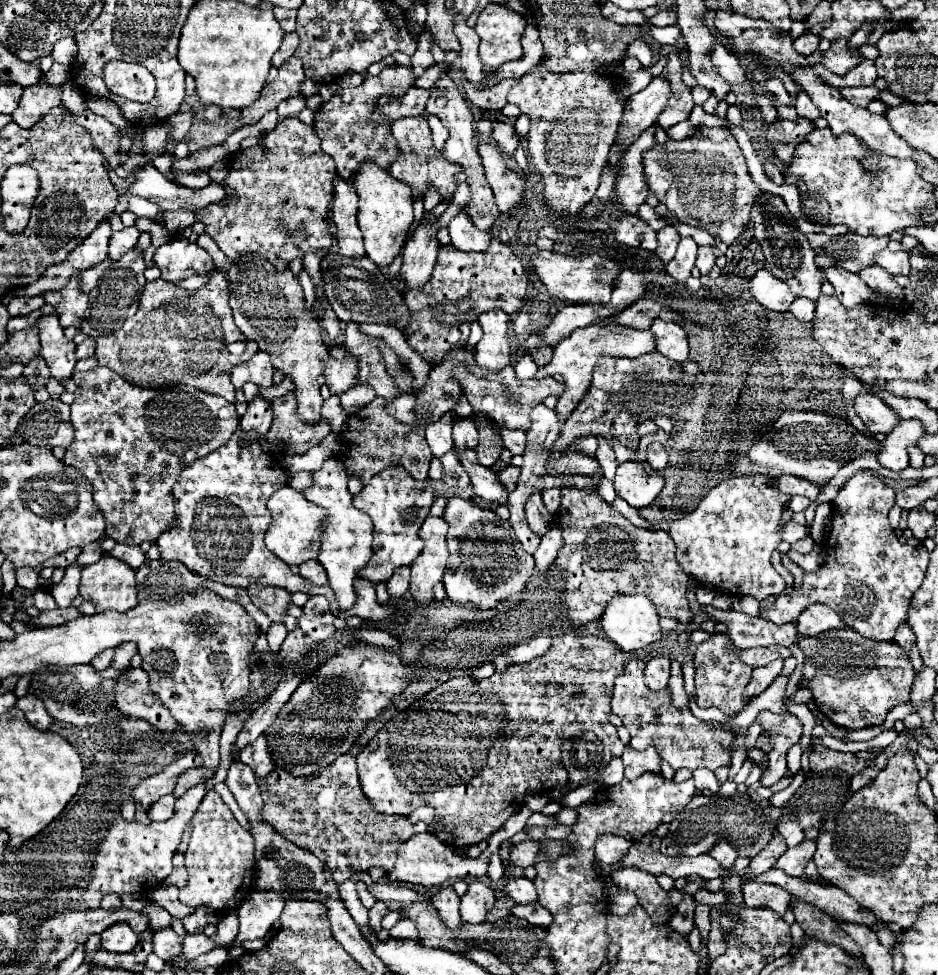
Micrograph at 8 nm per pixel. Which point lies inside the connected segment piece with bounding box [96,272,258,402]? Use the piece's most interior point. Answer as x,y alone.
167,342

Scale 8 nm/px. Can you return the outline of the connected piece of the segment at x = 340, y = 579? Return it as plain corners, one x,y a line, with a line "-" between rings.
328,458
318,472
312,476
312,486
304,490
304,498
322,506
326,510
326,516
322,520
324,536
320,540
320,554
318,562
328,572
330,586
338,598
340,608
350,608
356,600
354,592
354,580
356,580
356,568
362,568
368,562
368,556
372,554
372,526
368,524
368,516
352,506
352,494
346,488
348,474
344,470
344,464
338,458

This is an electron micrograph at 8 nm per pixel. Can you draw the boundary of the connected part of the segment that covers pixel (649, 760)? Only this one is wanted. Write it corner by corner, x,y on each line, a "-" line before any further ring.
626,746
624,754
624,776
628,780
634,780
634,774
642,774
642,772
650,772
650,774
660,774
660,754
656,752
656,748
646,748
644,752
636,752
634,748

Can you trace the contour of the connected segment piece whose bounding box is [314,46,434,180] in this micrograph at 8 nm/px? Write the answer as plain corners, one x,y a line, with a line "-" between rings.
420,46
416,50
416,54
412,56
412,60
414,60
412,70
408,70
404,66
386,66
378,76
368,74
358,88
338,90
338,94
334,94
328,102
324,102
316,110
316,114
314,114
316,134
322,140
322,150
326,154
330,154
332,160
336,162
336,172
340,178
352,180
358,174
360,166
368,160
372,160
380,168
388,170
390,164
398,158
396,140
390,134
390,122
372,122
372,112
382,96
394,96
394,98
404,96
404,92
410,88
412,74
420,76
422,70
426,70
434,62
432,52
426,48
420,48

